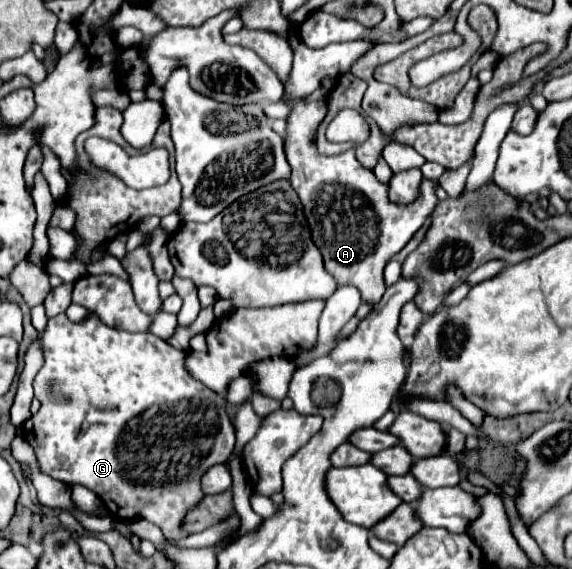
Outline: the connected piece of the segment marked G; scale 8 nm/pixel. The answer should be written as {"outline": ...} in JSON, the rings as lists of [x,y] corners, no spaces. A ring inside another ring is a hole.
{"outline":[[[88,312],[88,318],[84,318],[82,322],[70,322],[66,318],[66,314],[54,316],[48,320],[48,326],[40,334],[40,338],[44,342],[44,354],[46,354],[46,362],[34,378],[34,396],[40,400],[40,410],[22,424],[22,436],[34,448],[40,472],[48,474],[64,484],[70,484],[70,486],[80,484],[80,486],[90,488],[104,502],[108,514],[118,522],[144,518],[148,522],[156,524],[164,532],[164,536],[170,540],[186,538],[188,532],[182,530],[182,522],[184,522],[186,512],[190,512],[190,508],[194,504],[198,504],[198,500],[202,500],[202,496],[204,496],[204,492],[200,488],[200,480],[202,480],[204,472],[214,464],[224,464],[230,458],[234,444],[236,444],[234,426],[226,412],[226,400],[222,396],[218,396],[216,392],[212,392],[210,388],[206,388],[200,380],[194,380],[190,376],[190,372],[186,372],[186,368],[184,368],[186,352],[176,350],[166,340],[162,340],[150,332],[130,334],[130,332],[110,328],[110,326],[102,324],[102,320],[98,320],[98,316],[94,316],[92,312]]]}

